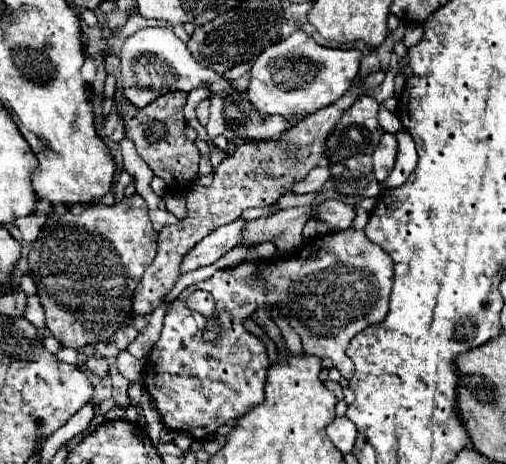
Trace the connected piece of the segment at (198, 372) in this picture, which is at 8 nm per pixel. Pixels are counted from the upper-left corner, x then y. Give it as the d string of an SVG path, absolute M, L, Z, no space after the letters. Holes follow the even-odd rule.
M348 228L312 240L292 258L242 262L216 270L212 278L188 286L168 306L162 334L146 364L144 384L154 398L164 426L186 432L194 440L204 440L228 420L264 402L270 360L264 344L244 328L244 318L266 304L278 306L288 320L294 316L294 328L302 338L304 350L320 358L332 358L342 378L350 380L354 364L346 356L348 342L364 328L380 324L386 318L394 280L392 266L394 262L388 252L370 242L364 230ZM194 290L206 290L214 298L222 332L216 342L202 338L206 318L186 308L186 298Z

